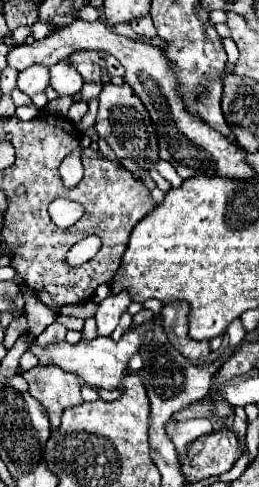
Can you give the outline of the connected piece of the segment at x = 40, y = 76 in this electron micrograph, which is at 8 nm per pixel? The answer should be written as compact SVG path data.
M34 64L22 70L18 76L18 88L28 96L44 92L48 84L50 84L50 68L40 66L40 64Z

